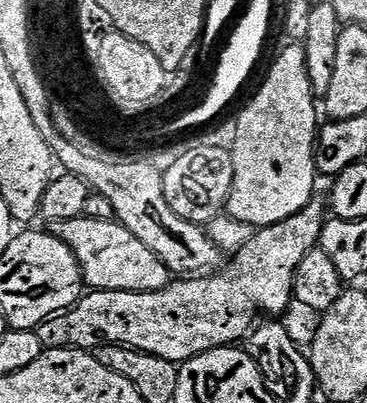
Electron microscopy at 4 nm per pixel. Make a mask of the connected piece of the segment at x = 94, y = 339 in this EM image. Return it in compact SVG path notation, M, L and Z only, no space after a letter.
M313 200L308 203L308 207L304 210L299 210L294 216L290 216L284 222L279 222L276 226L265 226L261 229L249 243L241 248L239 253L235 255L234 260L236 263L229 268L225 274L216 274L213 278L204 278L205 276L188 276L183 280L173 281L171 284L164 287L163 290L147 290L146 292L126 292L121 289L111 288L96 288L91 292L85 293L81 297L80 301L70 310L64 311L63 314L57 314L55 318L48 319L47 322L43 322L38 328L38 333L42 344L45 348L50 350L86 350L89 352L99 351L99 346L104 346L109 342L112 346L128 346L129 351L139 352L141 354L152 354L156 358L161 358L167 362L174 362L177 364L191 363L192 359L197 358L199 354L206 354L210 350L219 350L227 347L229 344L236 344L240 337L247 332L252 326L252 310L259 308L263 302L268 302L268 306L272 310L284 310L288 306L288 301L292 298L292 286L294 290L294 279L297 277L300 266L303 264L303 260L308 254L311 254L313 250L317 249L320 241L320 235L324 233L324 226L326 223L326 216L324 216L324 206L319 200Z

